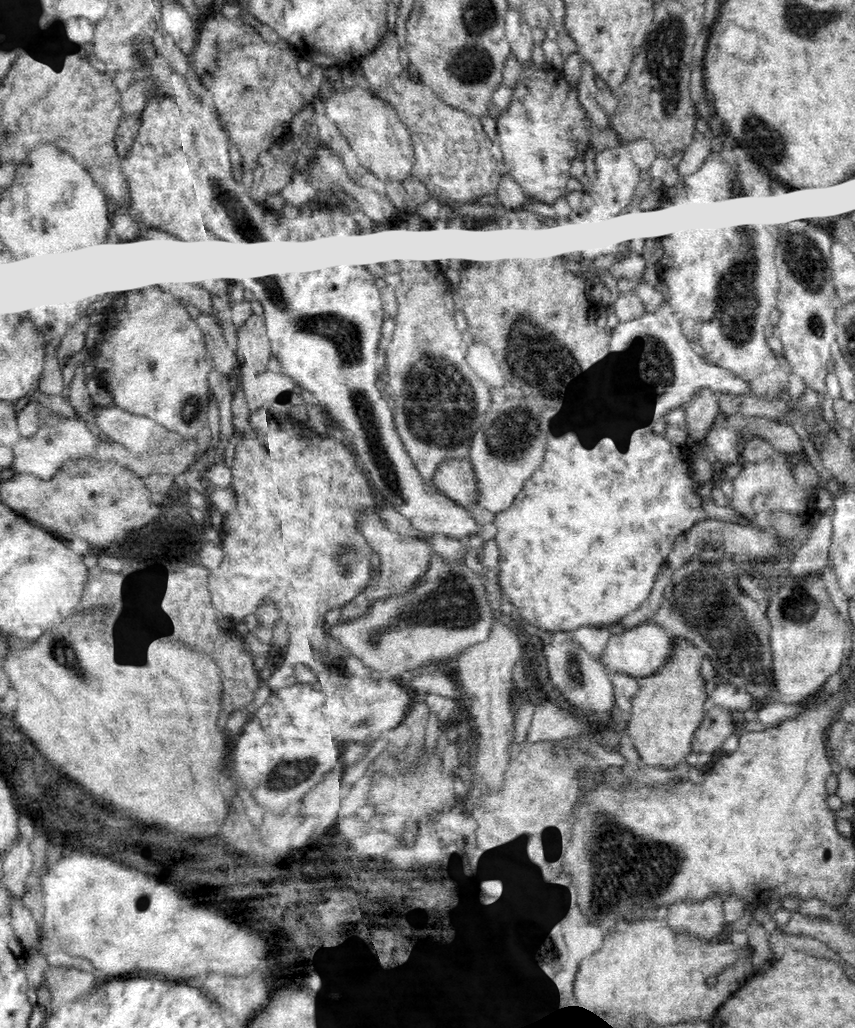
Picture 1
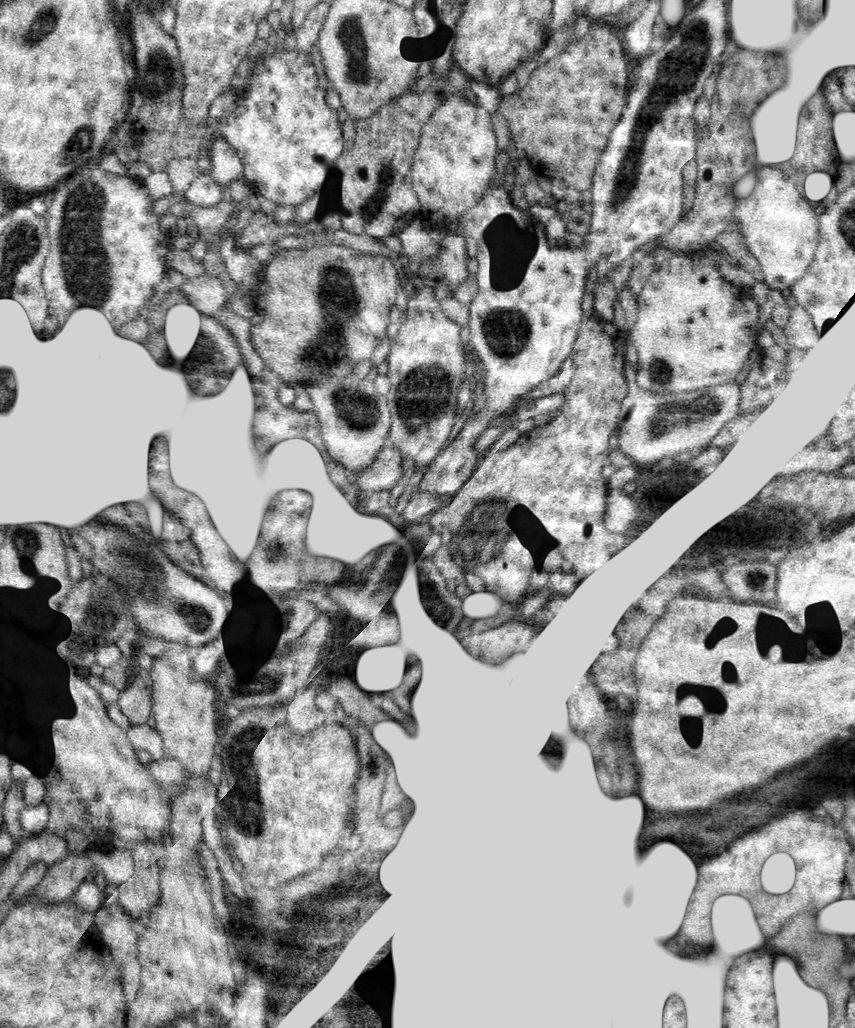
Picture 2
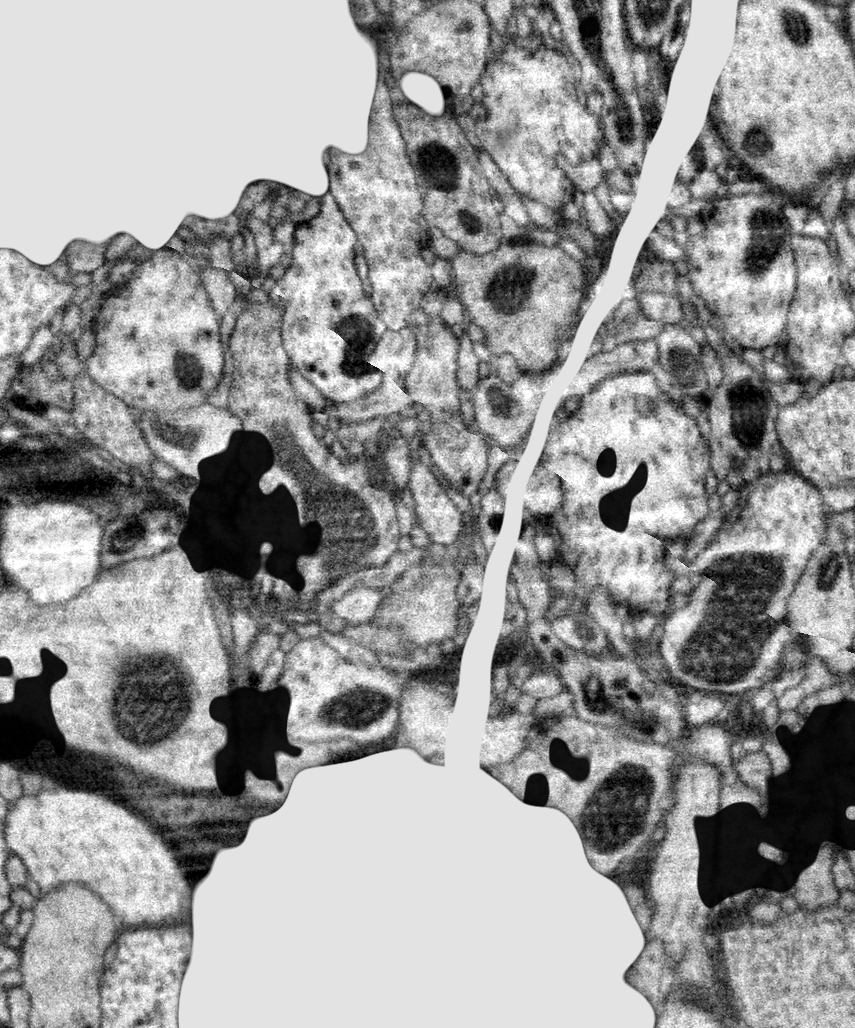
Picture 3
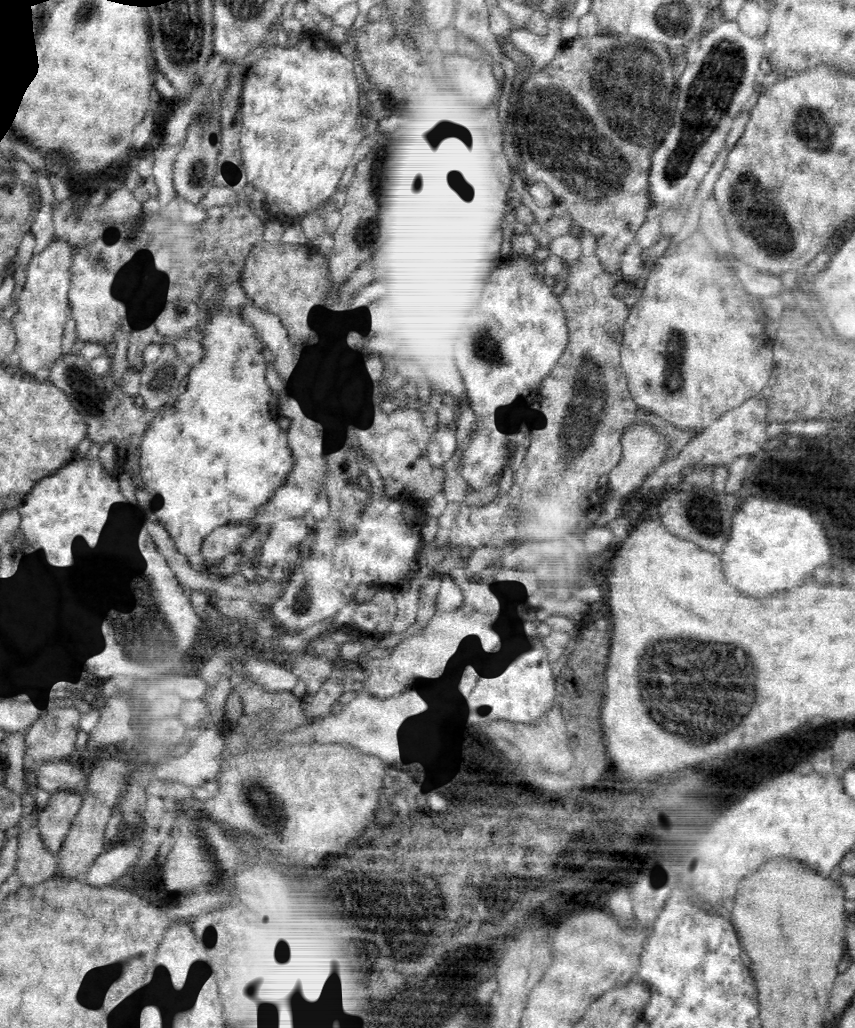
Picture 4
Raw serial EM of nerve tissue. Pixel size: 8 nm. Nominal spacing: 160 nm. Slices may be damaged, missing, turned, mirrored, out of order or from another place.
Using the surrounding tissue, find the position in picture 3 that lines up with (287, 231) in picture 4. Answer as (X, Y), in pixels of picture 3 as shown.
(549, 223)

